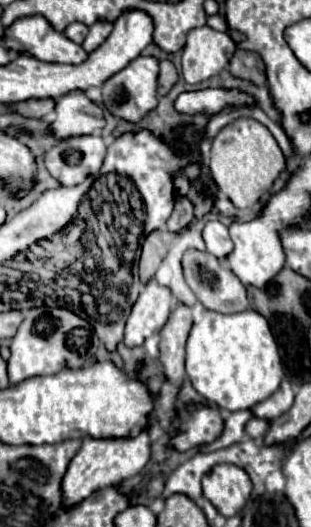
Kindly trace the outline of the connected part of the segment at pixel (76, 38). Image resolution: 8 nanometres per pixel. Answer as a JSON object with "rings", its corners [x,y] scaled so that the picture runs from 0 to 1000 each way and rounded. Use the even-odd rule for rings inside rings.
{"rings":[[[232,42],[232,46],[206,57],[206,65],[212,65],[212,72],[225,72],[232,80],[264,83],[270,72],[277,72],[277,65],[283,65],[283,49],[277,49],[277,46],[257,46],[257,42]]]}

